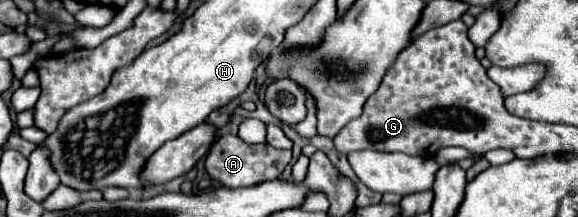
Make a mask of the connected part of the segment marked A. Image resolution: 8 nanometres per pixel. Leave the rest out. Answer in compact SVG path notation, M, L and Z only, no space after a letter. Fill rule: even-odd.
M222 135L206 155L206 171L212 179L220 181L224 187L232 187L232 189L250 187L250 185L280 177L284 167L290 163L290 157L292 157L290 149L282 151L268 143L250 145L250 143L244 143L238 135Z

